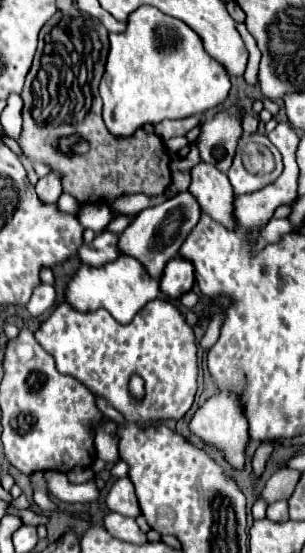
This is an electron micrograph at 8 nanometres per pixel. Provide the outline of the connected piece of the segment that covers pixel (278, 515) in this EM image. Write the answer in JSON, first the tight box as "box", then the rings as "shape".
{"box":[266,500,288,522],"shape":[[[276,500],[274,504],[268,506],[266,516],[274,522],[284,522],[288,520],[288,500]]]}

